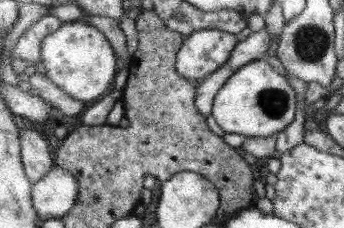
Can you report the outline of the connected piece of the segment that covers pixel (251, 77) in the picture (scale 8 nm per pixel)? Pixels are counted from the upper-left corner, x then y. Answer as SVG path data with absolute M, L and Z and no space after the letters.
M255 60L240 67L221 86L212 105L212 116L226 133L247 137L271 137L285 129L296 114L296 91L267 62Z

